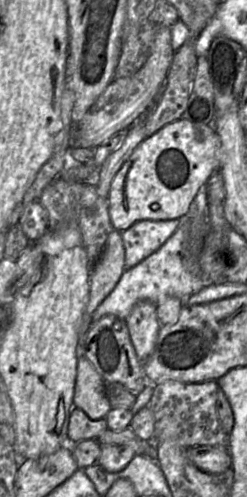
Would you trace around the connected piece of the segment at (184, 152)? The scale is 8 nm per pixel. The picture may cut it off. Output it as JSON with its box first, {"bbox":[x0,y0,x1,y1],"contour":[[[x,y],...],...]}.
{"bbox":[108,118,222,232],"contour":[[[180,118],[145,138],[116,173],[108,194],[114,230],[120,232],[141,220],[184,217],[198,191],[222,164],[222,145],[212,125]]]}

